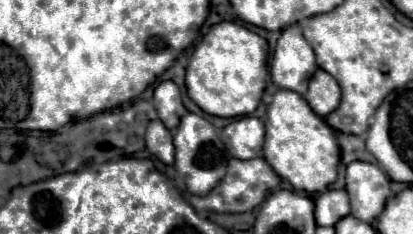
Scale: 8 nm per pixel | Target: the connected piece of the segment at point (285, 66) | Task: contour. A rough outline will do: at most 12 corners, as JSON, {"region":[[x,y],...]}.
{"region":[[296,24],[284,28],[270,66],[272,82],[306,94],[318,66]]}

